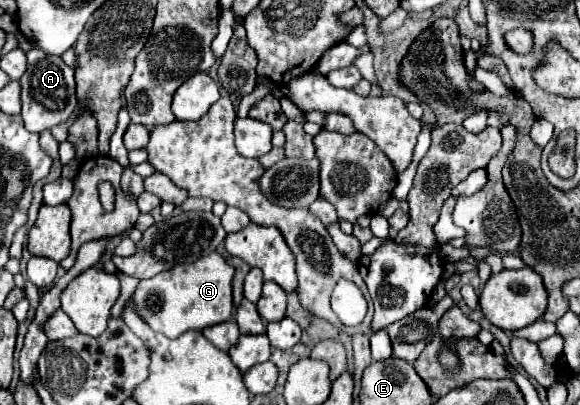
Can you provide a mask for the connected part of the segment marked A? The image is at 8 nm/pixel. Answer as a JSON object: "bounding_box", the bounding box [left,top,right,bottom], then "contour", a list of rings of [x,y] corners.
{"bounding_box":[20,49,78,133],"contour":[[[40,49],[28,51],[28,69],[20,79],[22,85],[22,119],[30,133],[42,133],[56,125],[68,121],[74,113],[78,99],[76,99],[76,83],[74,83],[74,69],[68,67],[60,57],[46,55]]]}

